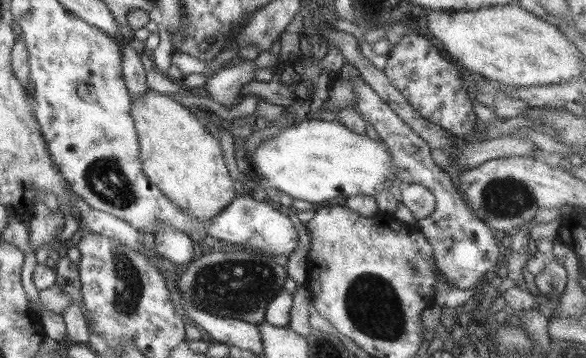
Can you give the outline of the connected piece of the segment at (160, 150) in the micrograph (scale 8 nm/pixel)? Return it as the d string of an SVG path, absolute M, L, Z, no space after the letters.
M148 89L143 96L132 98L130 115L137 134L143 175L161 191L165 199L169 199L177 209L181 209L186 216L190 216L198 224L206 224L210 218L217 216L232 202L235 194L233 180L225 167L219 141L215 140L196 120L196 116L190 113L188 108L176 103L169 95Z

